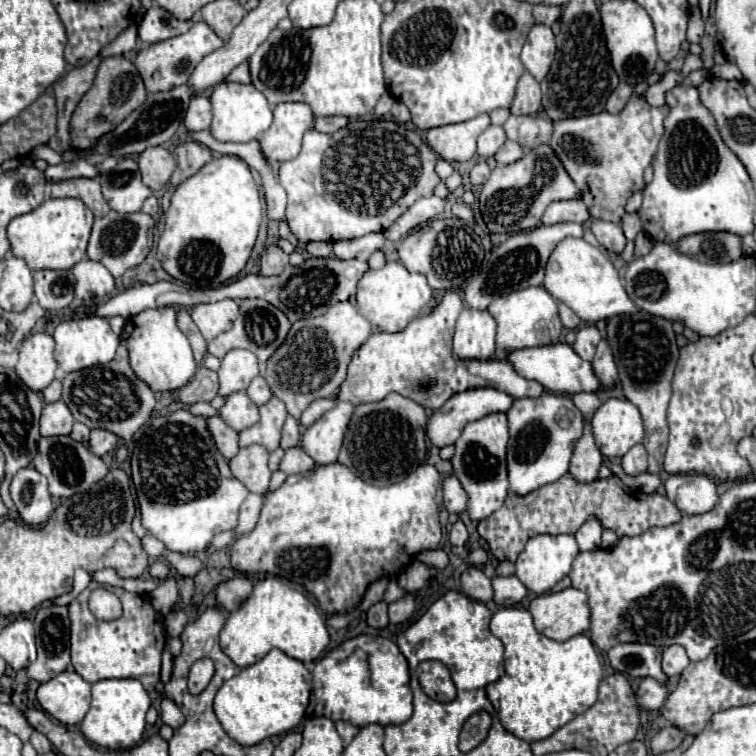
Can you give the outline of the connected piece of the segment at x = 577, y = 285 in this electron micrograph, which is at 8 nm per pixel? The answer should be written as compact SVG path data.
M565 238L557 244L545 268L545 288L553 298L565 302L585 322L595 324L617 314L637 312L637 306L627 296L611 260L583 238Z

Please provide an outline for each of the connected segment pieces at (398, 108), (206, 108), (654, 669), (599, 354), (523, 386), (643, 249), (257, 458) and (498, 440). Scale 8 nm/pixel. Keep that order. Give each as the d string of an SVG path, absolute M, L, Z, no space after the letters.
M395 102L395 104L393 104L391 116L393 116L393 120L397 120L397 122L409 122L409 120L411 120L411 114L409 114L409 110L407 110L407 106L405 106L403 102Z
M193 96L185 114L185 128L189 132L207 130L211 124L211 102L207 96Z
M617 644L607 654L615 672L629 678L655 678L667 684L667 676L661 670L661 648L651 644Z
M603 338L599 344L597 344L597 352L595 352L593 358L593 370L595 374L601 378L601 384L603 388L611 388L617 380L617 366L615 366L615 360L613 360L613 354L609 350L609 342L607 338Z
M445 292L429 314L419 314L403 332L371 334L371 338L355 352L349 364L339 400L347 400L353 404L379 402L389 392L397 392L423 408L439 410L453 394L481 386L503 390L515 398L541 396L543 386L535 380L519 376L509 360L493 358L489 362L473 362L473 360L459 360L457 356L453 356L451 338L461 310L463 310L461 296L457 292Z
M639 232L639 234L637 234L637 238L635 238L635 256L637 256L637 258L639 258L639 256L645 256L651 248L653 248L651 238L649 238L647 234Z
M249 446L239 450L231 460L229 466L233 470L233 476L241 480L249 492L267 492L271 470L267 468L269 454L263 446Z
M497 412L467 424L463 434L455 442L455 454L451 458L451 466L453 466L453 474L459 478L463 490L469 496L467 512L473 522L481 522L483 518L499 510L507 498L509 492L507 466L505 466L507 440L509 440L507 416L503 412Z

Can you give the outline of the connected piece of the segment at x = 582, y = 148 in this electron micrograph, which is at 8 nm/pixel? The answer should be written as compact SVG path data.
M639 84L619 114L601 112L555 122L555 132L549 144L561 158L577 188L583 192L593 218L619 224L629 196L645 188L643 172L657 152L657 144L663 134L663 118L669 110L667 106L649 106L643 98L645 90L647 84Z

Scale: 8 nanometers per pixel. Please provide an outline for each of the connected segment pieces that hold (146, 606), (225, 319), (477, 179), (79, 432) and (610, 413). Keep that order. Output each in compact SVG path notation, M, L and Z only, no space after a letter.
M91 582L71 604L69 604L69 620L71 620L71 664L77 674L81 674L87 682L99 682L105 678L135 678L139 680L147 692L155 690L159 682L161 668L161 652L165 646L165 628L163 616L151 606L147 596L139 596L127 592L123 588L103 586L109 592L115 592L123 604L123 616L113 622L97 620L87 608L87 598L91 590L99 588L97 582Z
M221 300L215 304L199 304L191 308L191 318L201 330L203 338L209 342L221 332L227 332L239 314L235 300Z
M485 160L477 162L473 168L471 168L471 184L485 184L487 178L491 174L491 168Z
M75 422L73 424L73 432L69 434L73 440L77 440L77 442L81 442L81 444L87 444L89 442L89 428L85 426L85 424L81 424L81 422Z
M609 398L591 420L597 448L609 460L625 456L635 444L643 440L643 420L629 400Z

